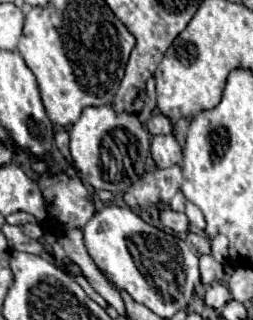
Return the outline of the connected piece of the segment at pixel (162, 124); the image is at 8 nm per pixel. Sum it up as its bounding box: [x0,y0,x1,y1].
[146,113,174,135]

